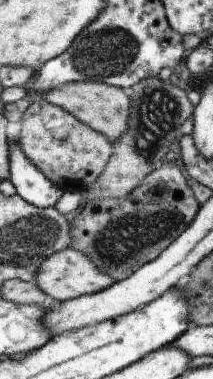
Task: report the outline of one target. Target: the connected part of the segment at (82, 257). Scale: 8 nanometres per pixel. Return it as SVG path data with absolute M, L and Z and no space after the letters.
M67 248L67 250L49 256L43 262L43 266L37 272L35 282L45 294L48 294L50 301L65 302L65 300L107 290L109 286L113 286L116 283L116 280L111 278L111 274L103 272L97 264L93 264L93 260L89 260L87 254L83 254L79 250L73 250L73 248Z

